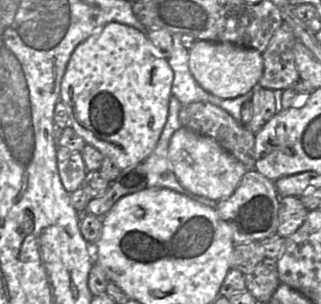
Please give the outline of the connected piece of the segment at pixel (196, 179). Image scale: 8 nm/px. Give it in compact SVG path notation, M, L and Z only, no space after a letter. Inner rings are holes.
M182 126L170 139L168 158L171 169L182 187L217 202L229 198L248 172L244 164L228 153L216 140Z

